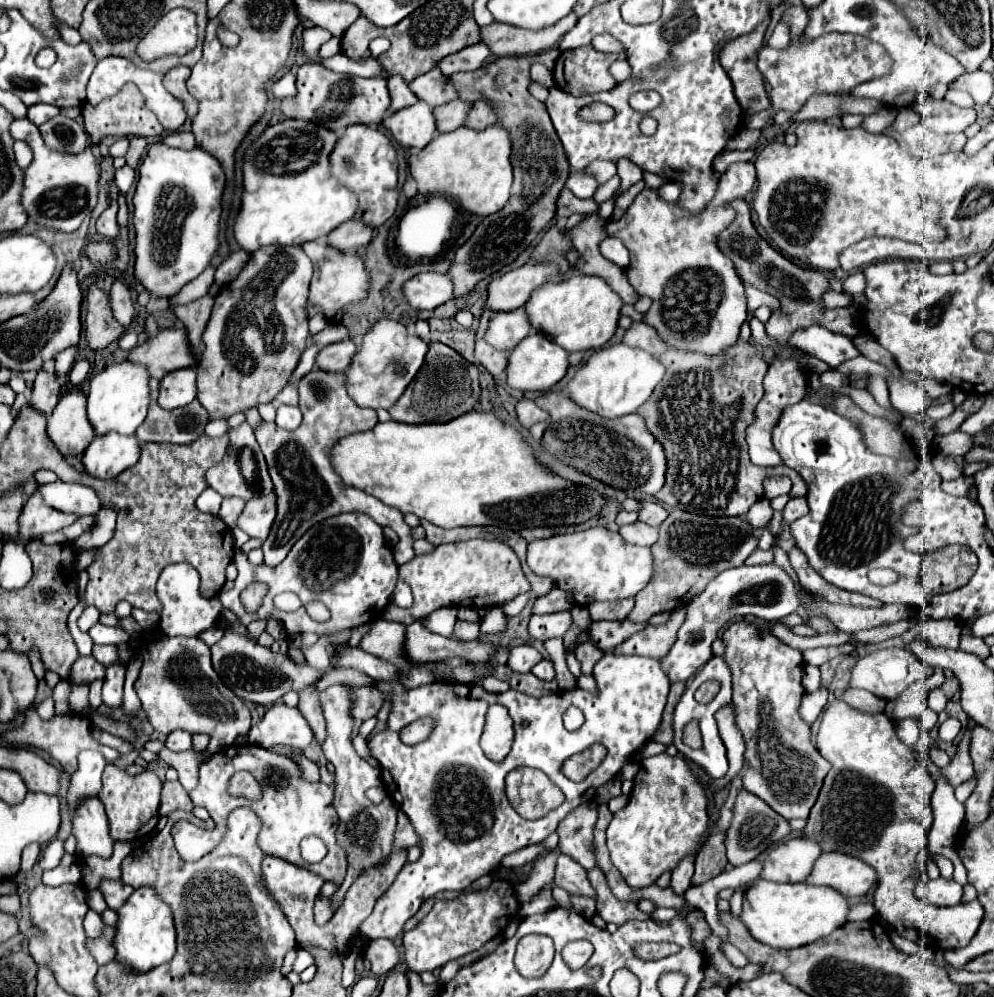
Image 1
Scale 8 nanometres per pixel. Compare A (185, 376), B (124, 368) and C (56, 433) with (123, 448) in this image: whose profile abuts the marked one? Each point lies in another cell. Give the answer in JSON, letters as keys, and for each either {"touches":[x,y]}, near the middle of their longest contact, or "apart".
{"A":"apart","B":{"touches":[116,432]},"C":{"touches":[88,445]}}

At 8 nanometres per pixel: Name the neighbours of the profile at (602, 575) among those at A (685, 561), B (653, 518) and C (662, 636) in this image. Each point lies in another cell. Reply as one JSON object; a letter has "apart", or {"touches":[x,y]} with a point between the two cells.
{"A":{"touches":[651,572]},"B":"apart","C":"apart"}

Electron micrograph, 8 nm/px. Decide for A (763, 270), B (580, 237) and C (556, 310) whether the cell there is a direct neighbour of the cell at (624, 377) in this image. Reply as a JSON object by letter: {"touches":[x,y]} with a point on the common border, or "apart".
{"A":"apart","B":"apart","C":{"touches":[596,349]}}

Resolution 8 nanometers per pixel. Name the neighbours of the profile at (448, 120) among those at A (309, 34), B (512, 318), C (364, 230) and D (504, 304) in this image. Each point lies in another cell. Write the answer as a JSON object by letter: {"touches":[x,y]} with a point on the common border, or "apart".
{"A":"apart","B":"apart","C":"apart","D":"apart"}

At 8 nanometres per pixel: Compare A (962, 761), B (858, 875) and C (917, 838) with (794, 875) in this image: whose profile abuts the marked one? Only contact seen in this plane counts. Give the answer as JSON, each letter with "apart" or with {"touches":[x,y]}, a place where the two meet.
{"A":"apart","B":{"touches":[812,867]},"C":{"touches":[813,840]}}

